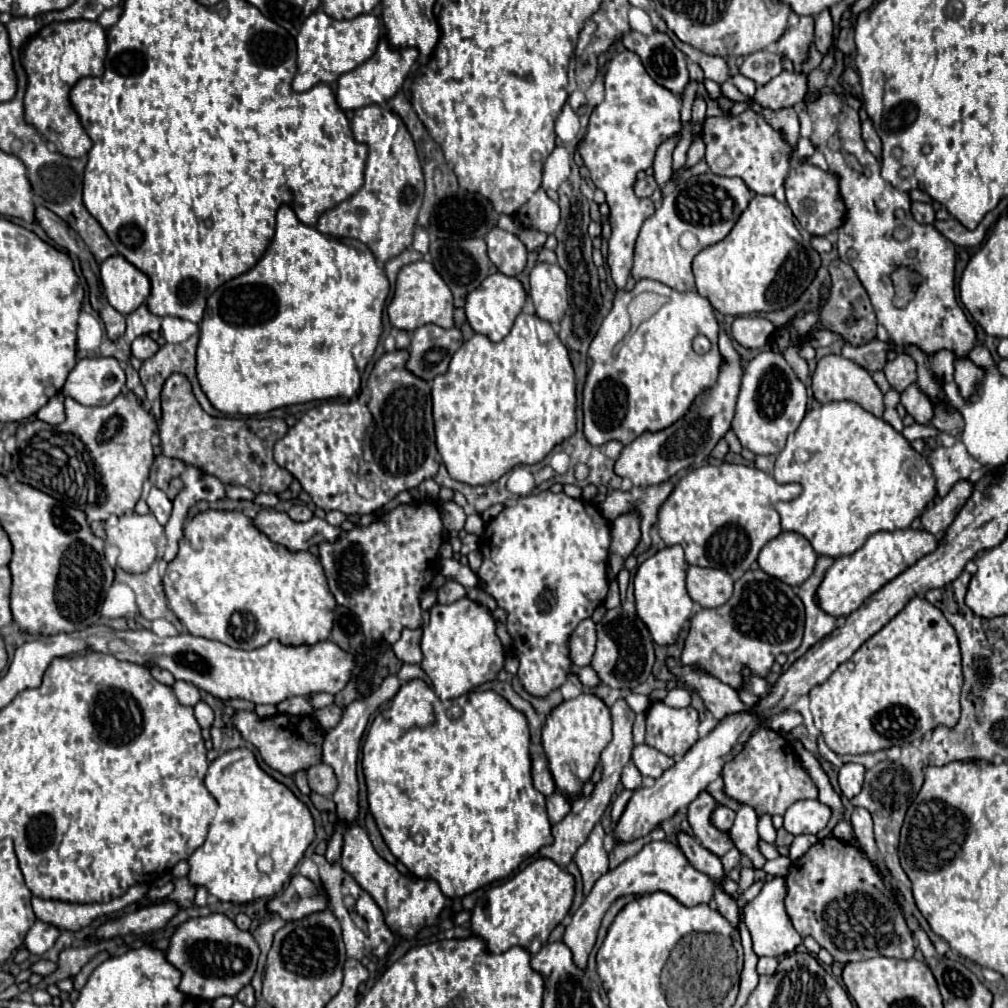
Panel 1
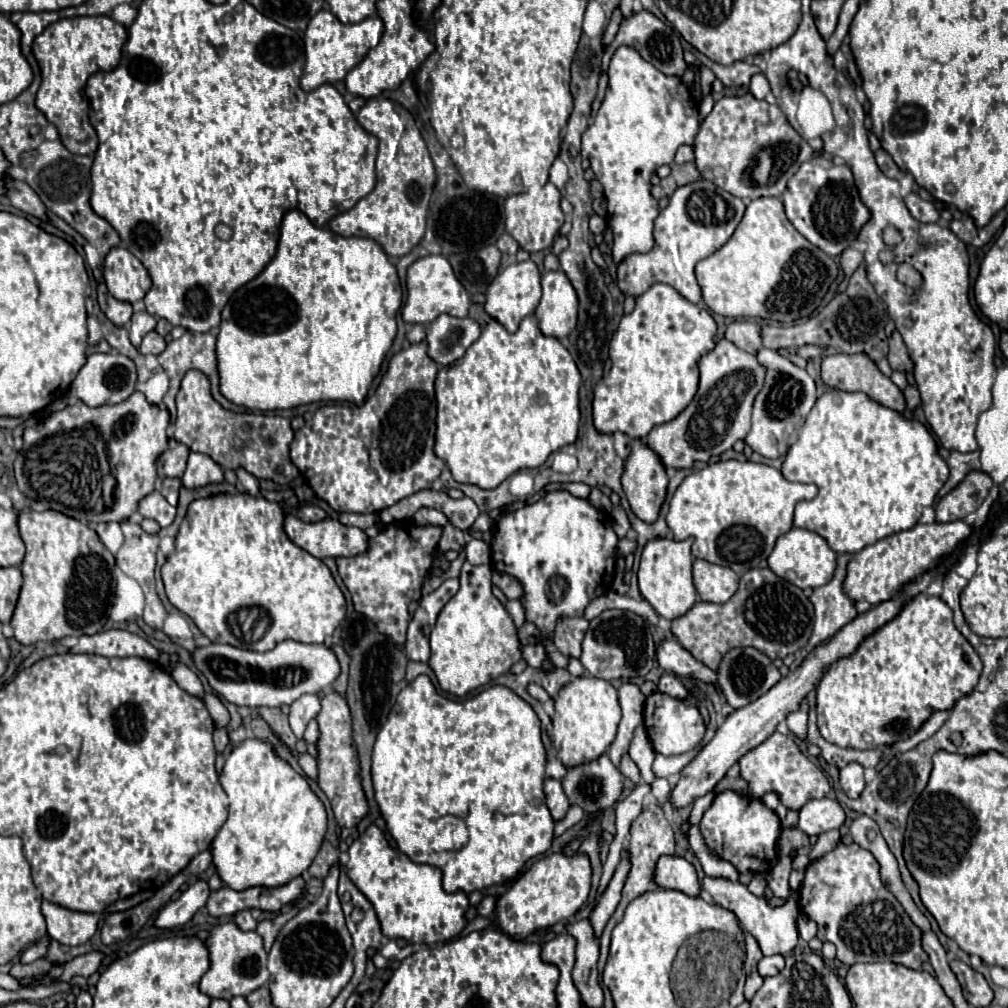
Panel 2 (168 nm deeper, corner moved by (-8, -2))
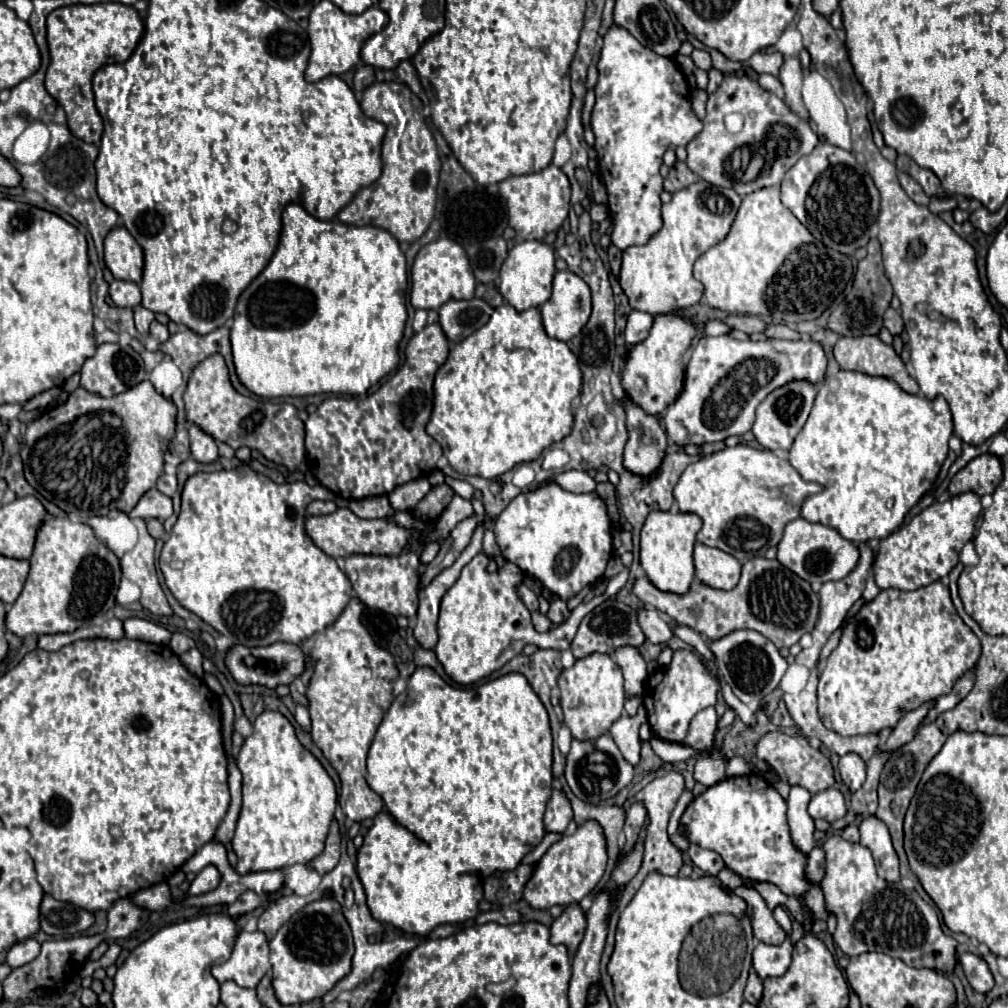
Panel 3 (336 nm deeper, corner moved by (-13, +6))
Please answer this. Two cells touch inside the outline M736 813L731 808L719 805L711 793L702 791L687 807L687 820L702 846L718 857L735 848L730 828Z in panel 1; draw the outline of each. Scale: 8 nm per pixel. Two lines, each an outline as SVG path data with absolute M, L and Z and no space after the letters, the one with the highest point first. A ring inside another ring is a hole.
M702 791L698 797L687 807L687 820L692 826L695 836L702 846L710 850L718 857L724 856L726 852L735 848L730 831L720 830L712 822L712 813L718 808L719 802L711 793Z
M718 805L718 808L712 813L712 822L714 826L720 828L720 830L728 830L732 828L736 813L731 808Z

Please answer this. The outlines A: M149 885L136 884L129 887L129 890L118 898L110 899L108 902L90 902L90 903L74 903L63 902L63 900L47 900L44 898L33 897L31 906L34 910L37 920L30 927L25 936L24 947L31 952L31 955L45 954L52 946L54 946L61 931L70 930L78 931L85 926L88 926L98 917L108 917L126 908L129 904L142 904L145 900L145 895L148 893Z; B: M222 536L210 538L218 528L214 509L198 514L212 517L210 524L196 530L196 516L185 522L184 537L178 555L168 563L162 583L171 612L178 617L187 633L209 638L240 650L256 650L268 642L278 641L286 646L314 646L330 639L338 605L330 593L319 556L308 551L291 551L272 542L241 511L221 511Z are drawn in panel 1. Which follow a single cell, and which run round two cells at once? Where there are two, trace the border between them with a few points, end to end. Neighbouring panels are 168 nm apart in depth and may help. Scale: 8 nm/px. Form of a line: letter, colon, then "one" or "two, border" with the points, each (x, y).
A: two, border (37, 920), (41, 919), (52, 923), (61, 930)
B: one

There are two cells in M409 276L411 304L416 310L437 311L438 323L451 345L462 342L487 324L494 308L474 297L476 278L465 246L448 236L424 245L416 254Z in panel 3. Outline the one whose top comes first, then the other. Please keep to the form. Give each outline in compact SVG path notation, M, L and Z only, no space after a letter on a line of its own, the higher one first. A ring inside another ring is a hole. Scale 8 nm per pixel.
M448 236L424 245L416 254L409 276L411 304L416 310L434 310L448 300L472 300L476 278L471 270L465 246Z
M479 298L448 300L438 308L438 323L451 345L462 342L487 324L494 308Z

